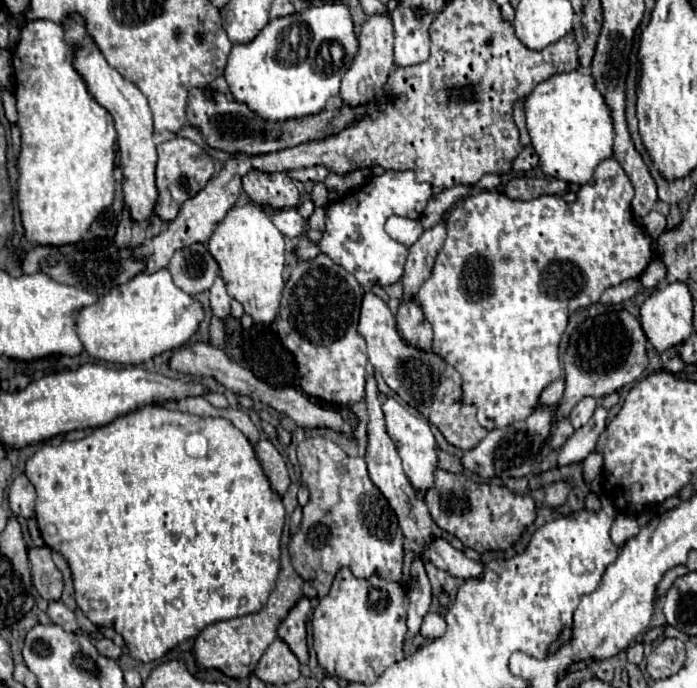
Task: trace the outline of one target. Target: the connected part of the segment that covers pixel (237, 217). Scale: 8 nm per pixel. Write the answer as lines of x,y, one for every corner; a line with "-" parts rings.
250,200
236,204
214,228
208,240
208,252
220,266
220,276
226,282
228,294
244,306
254,322
264,326
270,324
278,314
284,288
284,236
272,224
264,208

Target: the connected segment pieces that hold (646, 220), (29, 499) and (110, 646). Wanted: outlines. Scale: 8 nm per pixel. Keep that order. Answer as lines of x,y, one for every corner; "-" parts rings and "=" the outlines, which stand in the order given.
652,210
648,216
640,218
638,222
640,222
640,226
642,226
654,240
666,230
666,216
660,214
660,212
656,212
656,210
=
20,474
14,478
10,492
8,492
8,506
16,516
22,516
28,520
34,518
34,509
36,503
36,490
32,482
=
108,638
98,640
98,642
96,642
96,648
98,648
98,652
100,652
102,656
108,656
108,658
112,658
112,660
118,660
118,656
122,654
120,646
116,646
116,644
114,644
112,640
108,640

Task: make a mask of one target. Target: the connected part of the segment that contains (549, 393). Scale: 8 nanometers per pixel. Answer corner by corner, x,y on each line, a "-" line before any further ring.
556,380
552,384
548,384
540,396
540,406
550,406
550,404
558,404
562,400
564,394
564,380

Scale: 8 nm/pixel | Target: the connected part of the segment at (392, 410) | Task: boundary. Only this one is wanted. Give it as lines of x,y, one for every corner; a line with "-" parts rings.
386,398
384,404
382,404
382,410
384,410
388,434
394,440
394,444
398,448
398,454
402,458
404,472
406,472
410,484
416,488
416,492
420,492
420,496
424,496
424,492
428,492
428,488
432,488
434,474
438,470
438,444
436,444
436,438
430,430
430,424
412,416
394,398

